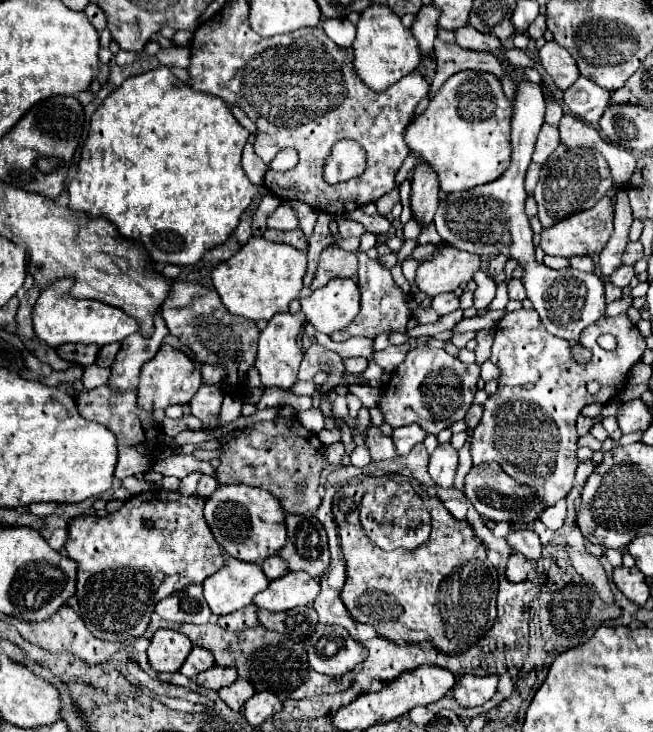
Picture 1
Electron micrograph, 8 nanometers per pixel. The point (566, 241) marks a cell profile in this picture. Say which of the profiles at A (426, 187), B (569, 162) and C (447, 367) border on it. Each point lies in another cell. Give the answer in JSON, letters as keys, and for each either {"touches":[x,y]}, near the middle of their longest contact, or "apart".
{"A":"apart","B":{"touches":[573,214]},"C":"apart"}

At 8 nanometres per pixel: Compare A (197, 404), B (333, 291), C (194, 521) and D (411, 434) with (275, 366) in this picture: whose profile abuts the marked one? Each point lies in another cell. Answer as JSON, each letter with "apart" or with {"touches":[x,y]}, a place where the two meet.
{"A":"apart","B":{"touches":[304,315]},"C":"apart","D":"apart"}

